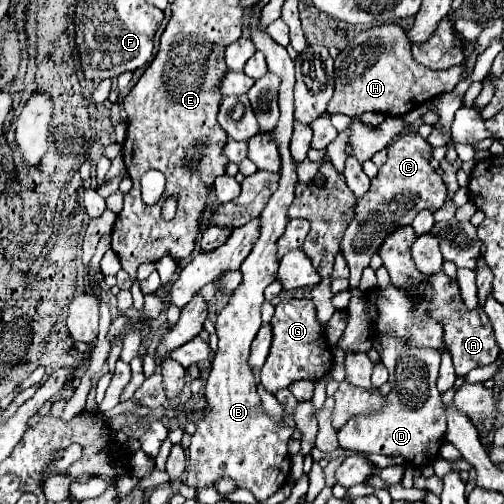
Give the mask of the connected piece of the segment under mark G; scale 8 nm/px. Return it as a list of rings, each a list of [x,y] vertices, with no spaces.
[[[292,298],[278,302],[272,318],[272,334],[272,348],[260,376],[260,384],[266,388],[266,392],[274,394],[282,388],[288,388],[296,380],[320,380],[330,372],[332,352],[322,332],[322,326],[316,320],[312,300]]]

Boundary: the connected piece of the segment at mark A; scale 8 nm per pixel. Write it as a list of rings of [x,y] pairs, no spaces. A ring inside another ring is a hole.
[[[444,272],[430,276],[430,284],[434,288],[434,296],[430,302],[422,304],[422,310],[430,310],[430,314],[444,324],[444,344],[452,352],[456,374],[466,376],[472,368],[488,366],[488,364],[496,362],[500,348],[494,340],[494,330],[490,328],[490,320],[488,320],[486,312],[482,308],[476,308],[474,314],[468,312],[462,298],[460,298],[458,286]]]

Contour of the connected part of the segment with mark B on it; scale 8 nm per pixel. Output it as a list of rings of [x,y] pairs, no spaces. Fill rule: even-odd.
[[[252,18],[250,30],[254,46],[266,56],[268,70],[280,78],[278,88],[278,104],[280,104],[280,120],[276,124],[274,136],[282,158],[280,182],[278,190],[270,196],[266,208],[262,210],[262,226],[260,238],[256,240],[252,252],[242,262],[242,284],[230,298],[230,302],[220,310],[216,320],[216,334],[220,338],[218,350],[212,362],[212,370],[206,382],[206,400],[210,412],[198,420],[198,430],[192,436],[190,444],[190,462],[188,462],[188,478],[186,484],[192,488],[212,486],[212,482],[220,476],[232,478],[240,488],[250,490],[256,500],[266,500],[274,492],[278,492],[290,474],[290,456],[286,450],[288,438],[292,436],[292,428],[284,422],[276,424],[260,406],[260,396],[256,394],[256,380],[248,366],[250,344],[258,334],[260,322],[260,304],[264,302],[264,290],[274,280],[274,272],[278,272],[276,258],[276,240],[282,236],[288,222],[288,206],[294,200],[298,174],[294,158],[290,156],[290,136],[294,132],[294,62],[290,60],[284,46],[274,44],[274,40],[258,30],[258,18]]]

